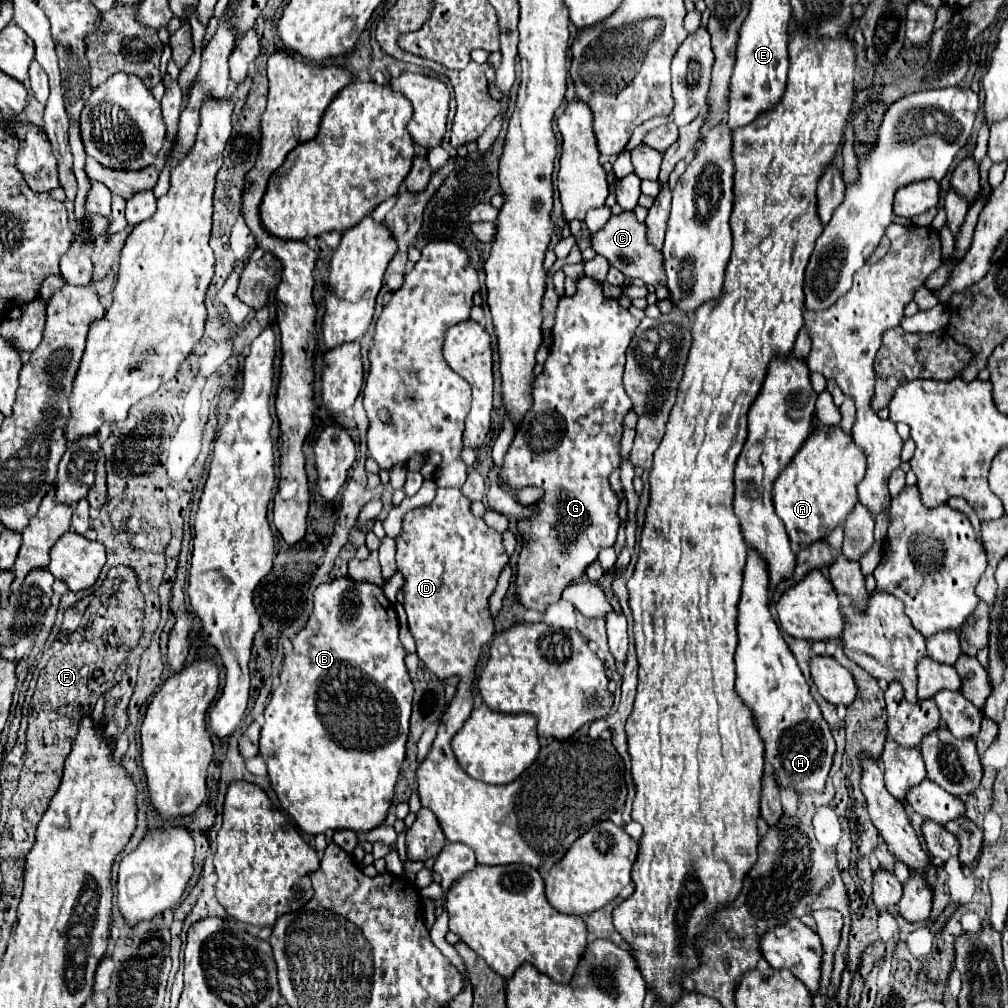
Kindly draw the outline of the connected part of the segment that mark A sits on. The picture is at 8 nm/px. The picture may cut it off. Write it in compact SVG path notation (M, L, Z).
M838 425L822 427L810 433L802 449L796 453L792 463L776 479L772 501L776 515L782 519L786 533L796 545L812 545L828 537L830 531L844 525L854 505L858 503L856 485L866 475L866 457L862 449L842 433Z

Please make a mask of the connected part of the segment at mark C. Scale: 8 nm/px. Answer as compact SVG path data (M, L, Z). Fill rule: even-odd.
M624 211L622 215L610 217L610 221L596 235L592 235L592 249L598 255L604 255L612 267L616 267L630 279L638 279L642 283L652 285L656 285L658 281L666 281L662 267L662 253L650 249L650 245L646 243L646 225L640 225L634 213Z

